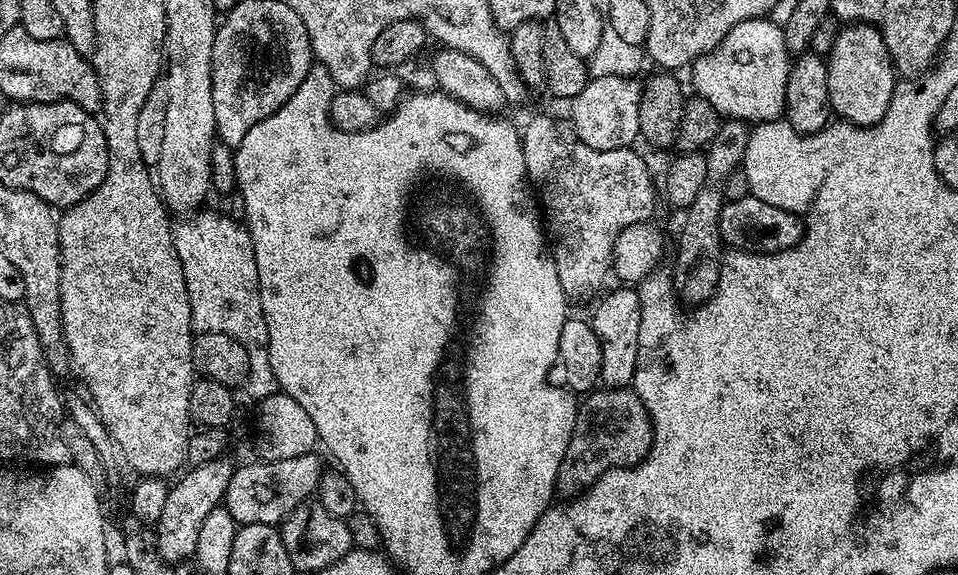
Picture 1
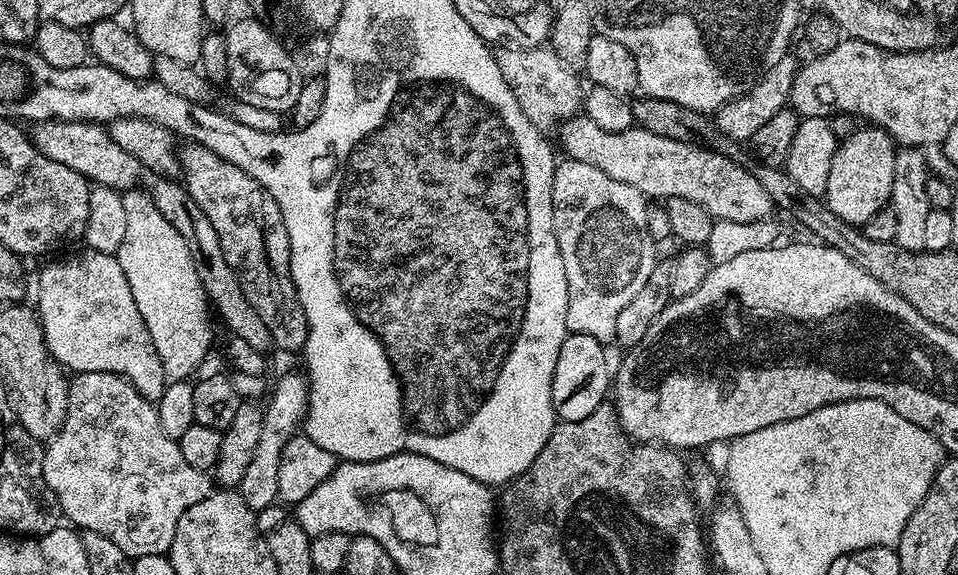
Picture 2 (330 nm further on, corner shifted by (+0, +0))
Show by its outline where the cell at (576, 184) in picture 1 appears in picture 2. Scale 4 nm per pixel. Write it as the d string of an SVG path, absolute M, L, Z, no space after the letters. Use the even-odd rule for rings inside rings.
M567 158L557 163L552 183L552 232L558 238L562 266L566 266L569 333L615 341L618 313L646 286L646 278L658 263L657 245L646 230L648 206L637 188L602 174L598 166Z

